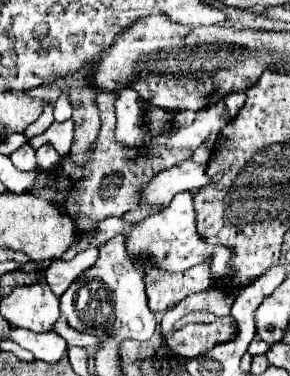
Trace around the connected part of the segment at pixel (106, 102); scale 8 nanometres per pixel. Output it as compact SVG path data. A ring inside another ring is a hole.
M99 94L95 98L95 106L99 108L101 128L96 142L96 148L91 152L85 170L77 170L71 158L65 158L61 166L57 166L61 194L55 204L63 206L65 212L73 218L75 228L85 232L85 228L93 226L101 218L109 216L123 216L127 210L137 206L137 186L153 178L153 174L161 172L163 168L175 166L179 160L187 160L193 156L191 150L173 150L167 146L123 146L115 140L115 100L117 94Z

